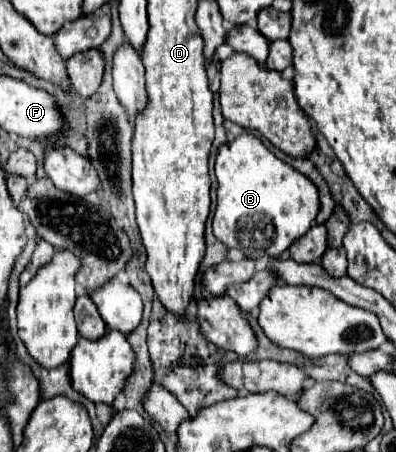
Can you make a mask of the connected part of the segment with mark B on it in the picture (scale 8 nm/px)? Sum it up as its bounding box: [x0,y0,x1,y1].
[212,133,320,257]

